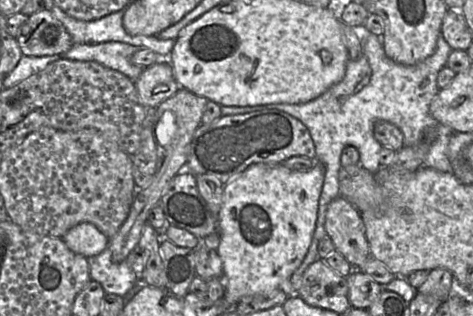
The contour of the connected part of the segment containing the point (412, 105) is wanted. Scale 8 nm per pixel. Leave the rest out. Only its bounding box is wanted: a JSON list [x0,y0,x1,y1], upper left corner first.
[221,28,454,295]

